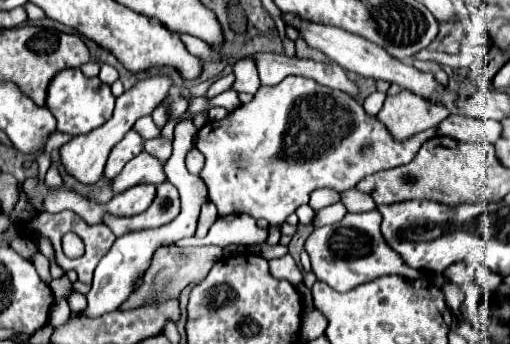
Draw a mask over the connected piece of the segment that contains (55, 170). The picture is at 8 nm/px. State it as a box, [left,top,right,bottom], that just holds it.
[44,162,62,186]

